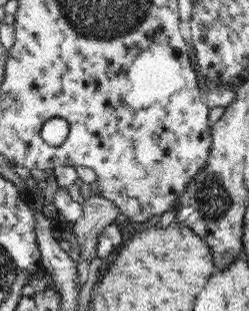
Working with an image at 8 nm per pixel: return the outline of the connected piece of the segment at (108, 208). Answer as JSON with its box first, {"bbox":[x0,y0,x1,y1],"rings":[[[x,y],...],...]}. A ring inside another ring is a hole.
{"bbox":[72,195,122,260],"rings":[[[91,195],[82,204],[82,217],[73,222],[72,231],[82,253],[81,259],[92,260],[97,257],[97,238],[101,231],[122,212],[119,207],[104,196]]]}

